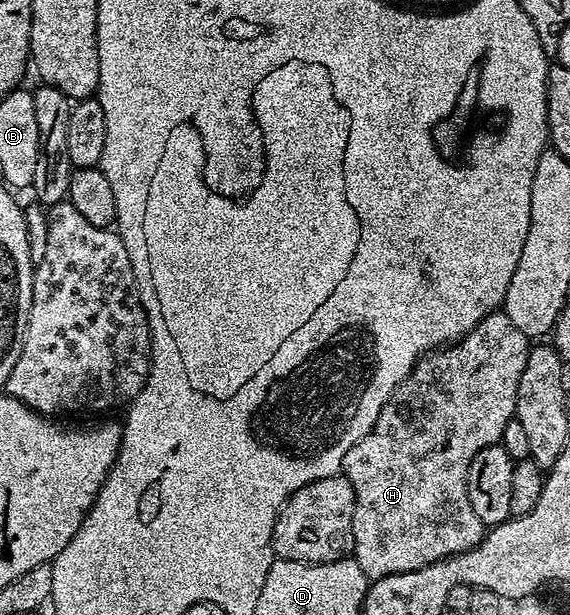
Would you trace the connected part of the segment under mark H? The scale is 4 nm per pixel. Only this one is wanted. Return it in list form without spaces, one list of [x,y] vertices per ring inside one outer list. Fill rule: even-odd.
[[[504,312],[490,313],[472,333],[463,336],[463,340],[434,350],[426,357],[421,357],[415,365],[415,370],[400,383],[397,391],[389,399],[389,403],[385,403],[379,416],[379,422],[375,424],[375,430],[369,435],[365,435],[365,439],[361,439],[361,443],[357,443],[357,447],[353,447],[353,451],[349,451],[349,455],[345,455],[342,476],[347,477],[349,483],[353,483],[355,492],[353,559],[371,581],[379,581],[382,577],[389,575],[408,573],[417,571],[421,567],[429,567],[433,563],[444,561],[447,557],[456,557],[458,553],[467,553],[475,545],[483,542],[485,527],[481,523],[481,519],[477,519],[477,515],[473,511],[473,503],[469,503],[469,487],[467,486],[469,467],[473,463],[477,451],[481,451],[487,445],[500,444],[506,424],[514,418],[517,383],[521,383],[521,371],[525,371],[528,348],[529,338],[522,334],[517,327],[513,327],[513,323],[509,321]]]

